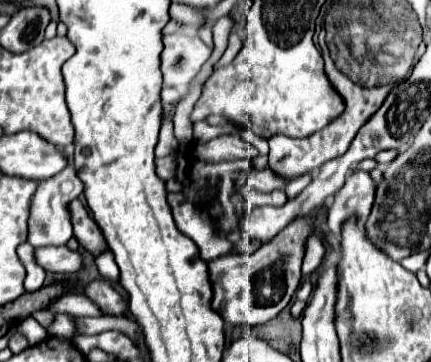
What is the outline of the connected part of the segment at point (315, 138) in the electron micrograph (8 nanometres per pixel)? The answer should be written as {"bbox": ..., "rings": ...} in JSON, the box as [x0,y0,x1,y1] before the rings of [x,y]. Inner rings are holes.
{"bbox":[268,59,394,181],"rings":[[[326,59],[326,75],[330,79],[330,83],[334,85],[336,91],[340,91],[342,99],[344,99],[344,111],[326,127],[322,127],[320,131],[316,131],[314,135],[302,137],[302,139],[294,139],[288,135],[274,135],[268,139],[270,143],[270,153],[268,153],[268,165],[274,171],[274,175],[290,181],[294,177],[300,177],[304,173],[316,171],[322,163],[344,155],[346,149],[350,147],[352,139],[356,137],[358,129],[378,111],[378,107],[384,103],[384,99],[388,97],[388,93],[394,89],[394,85],[380,85],[380,87],[362,87],[358,83],[354,83],[352,79],[348,79],[342,71],[338,71],[334,59]]]}

